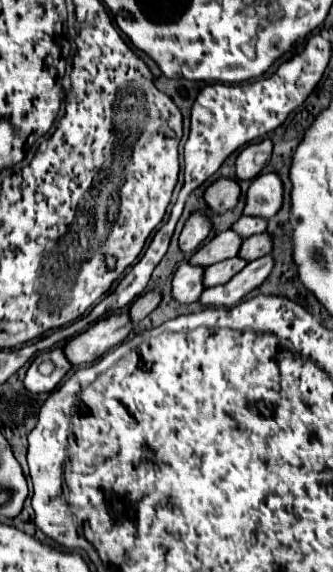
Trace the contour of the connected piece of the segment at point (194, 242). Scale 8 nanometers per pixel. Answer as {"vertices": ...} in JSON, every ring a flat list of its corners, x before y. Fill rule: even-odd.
{"vertices":[[193,213,179,235,179,249,183,253,193,253,207,237,209,229,211,229,209,217,205,213]]}

